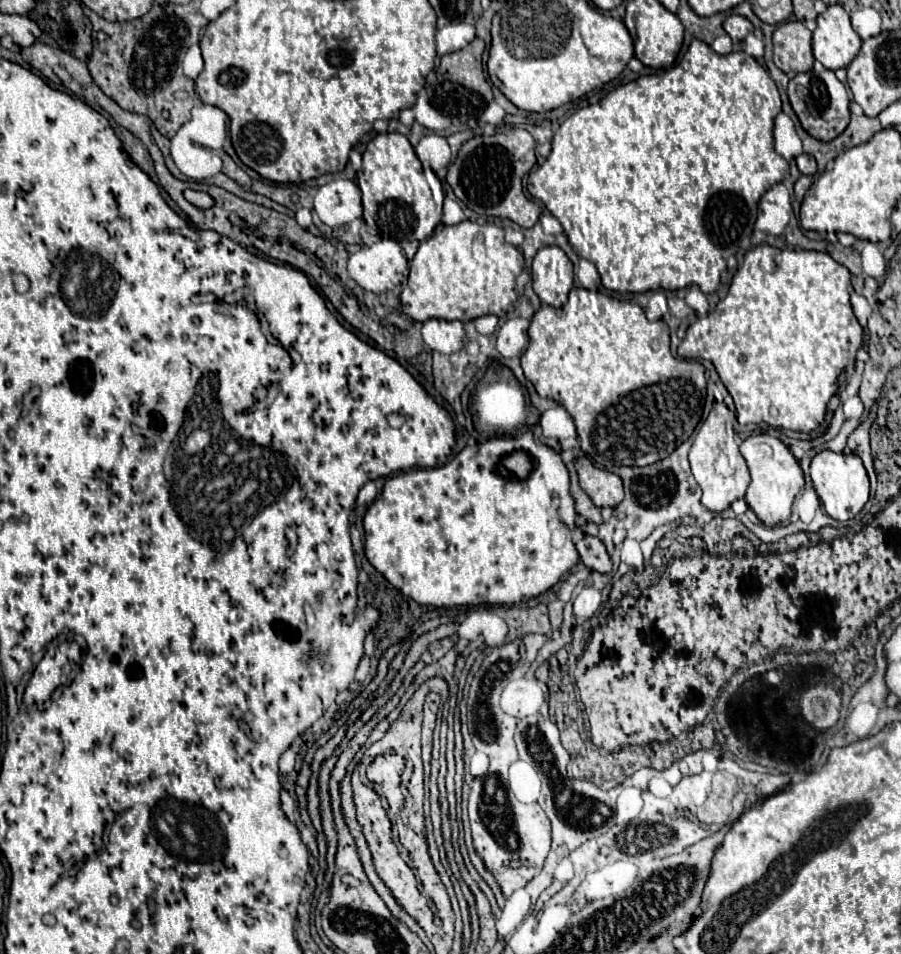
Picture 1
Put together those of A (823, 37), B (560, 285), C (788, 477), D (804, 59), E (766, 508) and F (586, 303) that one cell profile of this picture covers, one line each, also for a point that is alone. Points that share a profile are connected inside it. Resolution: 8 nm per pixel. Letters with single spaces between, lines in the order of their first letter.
A
B
C E
D
F

